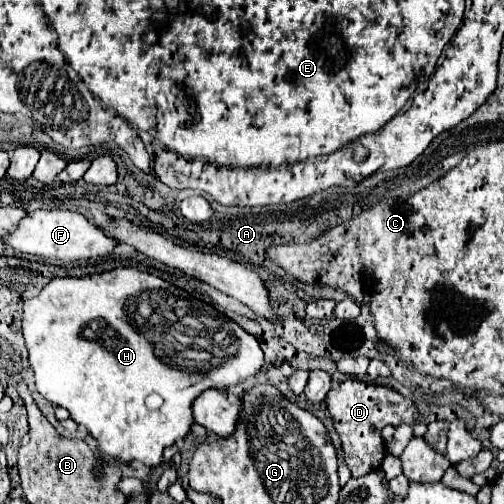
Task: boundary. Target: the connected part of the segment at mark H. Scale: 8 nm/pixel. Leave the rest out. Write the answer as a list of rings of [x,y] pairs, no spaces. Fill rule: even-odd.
[[[117,267],[111,271],[101,271],[101,273],[93,273],[93,275],[83,275],[83,277],[55,277],[51,283],[47,283],[43,287],[43,291],[33,297],[27,299],[23,303],[23,337],[25,337],[25,345],[29,351],[29,365],[33,369],[35,375],[35,385],[37,391],[53,405],[65,407],[71,415],[71,419],[75,423],[81,423],[89,429],[89,435],[97,441],[97,449],[101,455],[105,455],[109,461],[121,461],[121,463],[131,463],[131,461],[141,461],[147,467],[157,467],[163,463],[163,449],[173,445],[173,441],[183,439],[193,423],[193,413],[191,413],[191,401],[195,401],[195,397],[199,393],[203,393],[205,389],[225,389],[229,385],[235,385],[255,373],[259,373],[261,365],[263,365],[263,351],[257,343],[257,339],[253,335],[249,335],[247,331],[243,331],[237,323],[233,323],[231,319],[227,319],[225,315],[221,315],[215,307],[193,299],[193,295],[189,295],[187,291],[173,287],[173,283],[159,279],[155,275],[149,273],[141,273],[135,267]],[[213,337],[225,337],[221,339],[221,343],[217,347],[217,357],[215,359],[215,351],[213,351]],[[229,345],[235,345],[235,353],[229,351]]]

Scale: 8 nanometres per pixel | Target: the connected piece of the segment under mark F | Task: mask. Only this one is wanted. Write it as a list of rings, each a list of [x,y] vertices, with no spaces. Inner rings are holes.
[[[37,209],[27,213],[17,229],[13,233],[7,233],[1,237],[1,243],[15,249],[17,253],[27,253],[27,255],[37,255],[45,257],[51,261],[61,261],[61,263],[75,263],[75,261],[97,261],[107,257],[113,247],[117,245],[113,239],[105,237],[105,233],[91,221],[87,221],[83,215],[73,213],[73,211],[47,211],[47,209]]]

